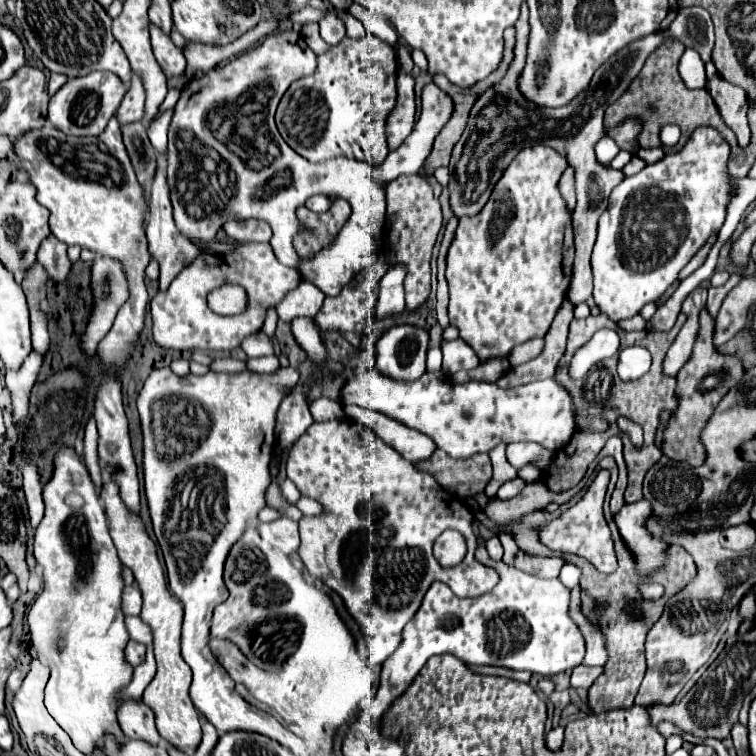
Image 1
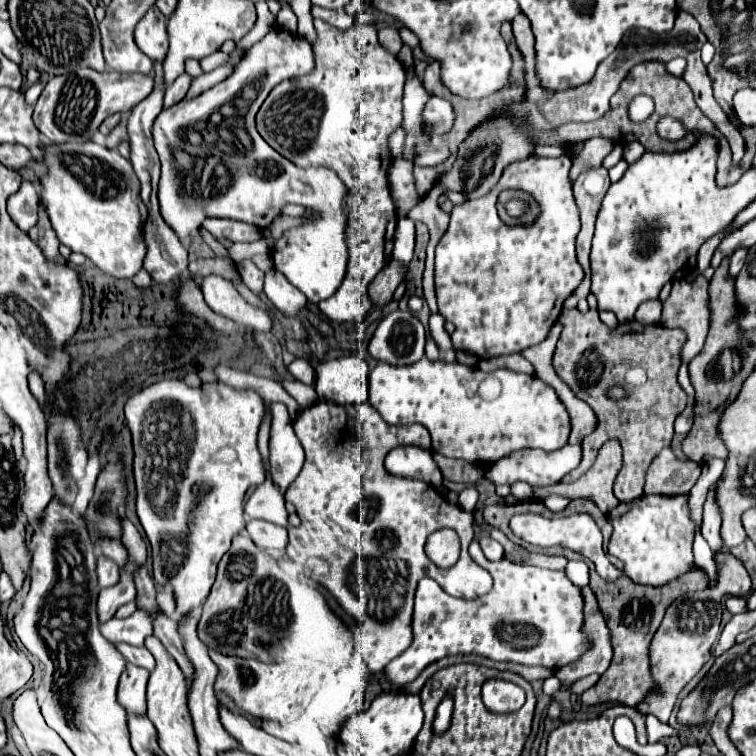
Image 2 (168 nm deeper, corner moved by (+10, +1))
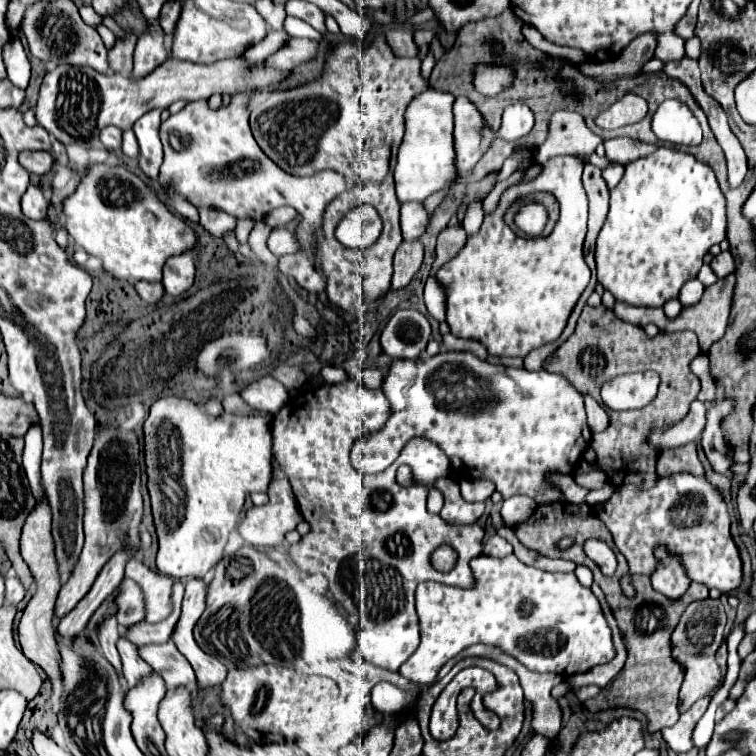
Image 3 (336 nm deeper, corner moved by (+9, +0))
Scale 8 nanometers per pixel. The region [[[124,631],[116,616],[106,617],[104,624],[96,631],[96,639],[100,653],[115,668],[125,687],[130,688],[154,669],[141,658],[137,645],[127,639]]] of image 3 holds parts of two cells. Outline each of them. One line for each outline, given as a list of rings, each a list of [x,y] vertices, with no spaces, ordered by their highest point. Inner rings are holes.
[[[116,616],[106,617],[104,624],[101,624],[98,631],[96,631],[96,639],[99,644],[98,649],[100,649],[100,653],[115,668],[115,672],[117,672],[120,680],[125,683],[121,657],[116,648],[116,641],[118,640],[120,630],[121,626],[118,624]]]
[[[125,629],[120,630],[116,648],[122,661],[124,685],[130,688],[137,685],[140,679],[146,677],[146,674],[152,673],[154,669],[150,668],[149,664],[141,658],[137,645],[127,639],[124,631]]]

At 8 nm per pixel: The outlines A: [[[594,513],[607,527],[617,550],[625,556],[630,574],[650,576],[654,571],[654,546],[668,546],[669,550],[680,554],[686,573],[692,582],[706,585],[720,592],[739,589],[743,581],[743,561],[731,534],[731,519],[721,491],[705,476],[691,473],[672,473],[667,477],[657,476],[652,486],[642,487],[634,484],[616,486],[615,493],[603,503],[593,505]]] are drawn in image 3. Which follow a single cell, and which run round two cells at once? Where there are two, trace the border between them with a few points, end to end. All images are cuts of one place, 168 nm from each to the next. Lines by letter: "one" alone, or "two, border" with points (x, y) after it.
A: one

